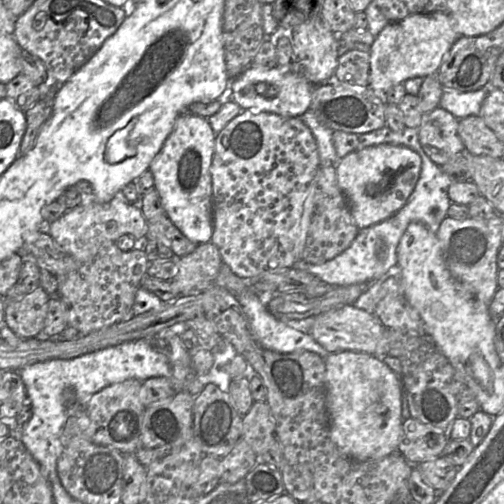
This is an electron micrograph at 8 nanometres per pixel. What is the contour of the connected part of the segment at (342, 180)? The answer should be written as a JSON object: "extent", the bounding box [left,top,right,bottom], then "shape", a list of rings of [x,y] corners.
{"extent":[336,144,421,229],"shape":[[[379,144],[357,149],[336,164],[336,180],[358,229],[382,222],[398,212],[412,194],[421,170],[419,154],[405,146]]]}

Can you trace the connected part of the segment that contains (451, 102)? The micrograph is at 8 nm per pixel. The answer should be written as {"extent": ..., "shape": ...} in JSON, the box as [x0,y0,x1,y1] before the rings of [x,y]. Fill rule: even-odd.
{"extent":[439,84,497,120],"shape":[[[487,84],[470,92],[461,92],[454,88],[443,87],[439,107],[450,112],[458,120],[468,116],[480,116],[483,101],[493,89],[497,88]]]}

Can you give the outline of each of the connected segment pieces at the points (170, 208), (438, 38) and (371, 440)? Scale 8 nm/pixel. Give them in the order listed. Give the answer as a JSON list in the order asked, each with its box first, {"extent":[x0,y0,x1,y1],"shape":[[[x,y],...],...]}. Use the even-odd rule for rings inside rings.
[{"extent":[149,112,216,244],"shape":[[[189,112],[181,113],[149,167],[165,215],[195,244],[210,242],[213,234],[210,165],[214,154],[215,137],[216,134],[207,118]]]},{"extent":[368,12,459,95],"shape":[[[446,12],[413,14],[401,21],[390,22],[371,46],[368,87],[377,95],[385,95],[391,87],[408,79],[437,73],[444,55],[459,37]]]},{"extent":[325,351,404,461],"shape":[[[352,351],[331,353],[325,358],[326,408],[330,438],[342,455],[357,461],[380,460],[398,450],[404,421],[401,416],[403,386],[382,358]]]}]

